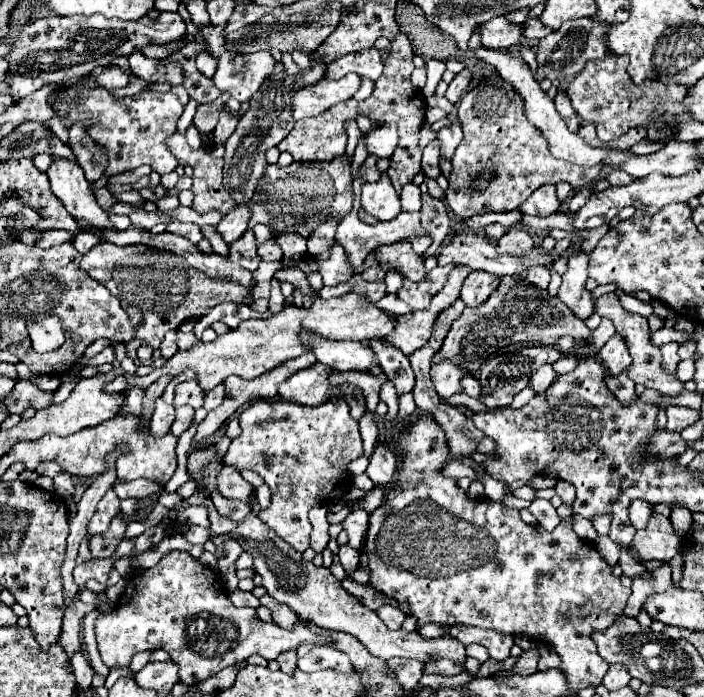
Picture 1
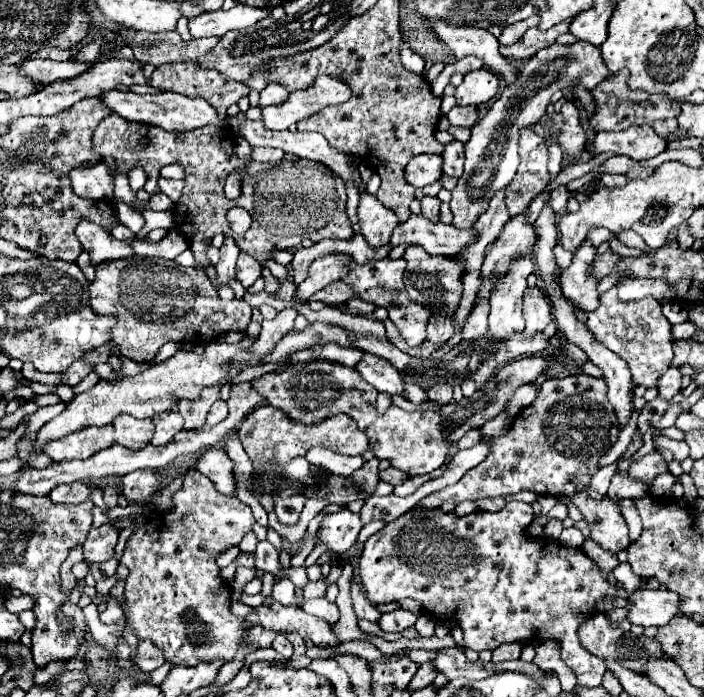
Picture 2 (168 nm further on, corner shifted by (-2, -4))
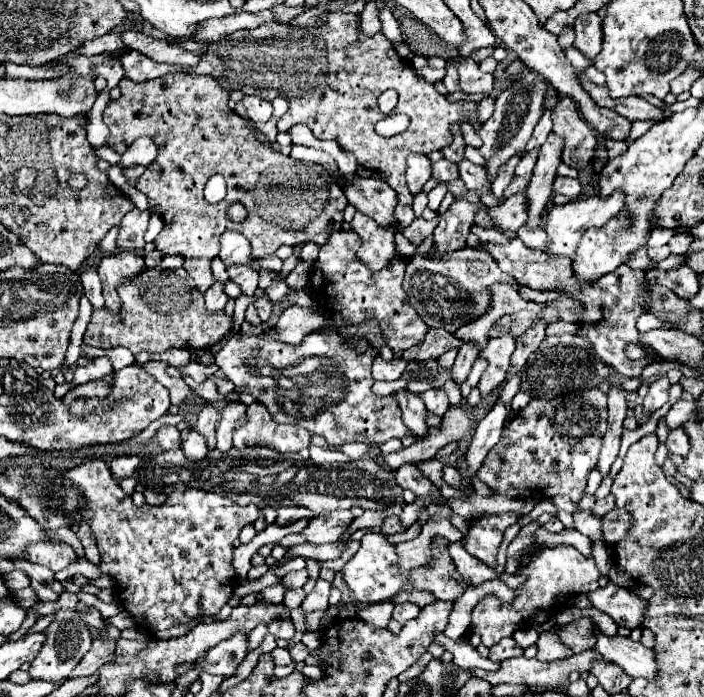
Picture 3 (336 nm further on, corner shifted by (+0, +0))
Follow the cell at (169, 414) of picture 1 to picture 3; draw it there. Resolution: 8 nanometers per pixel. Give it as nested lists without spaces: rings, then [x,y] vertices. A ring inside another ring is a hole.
[[[162,426],[156,434],[156,440],[164,450],[178,450],[180,448],[180,430],[176,426]]]

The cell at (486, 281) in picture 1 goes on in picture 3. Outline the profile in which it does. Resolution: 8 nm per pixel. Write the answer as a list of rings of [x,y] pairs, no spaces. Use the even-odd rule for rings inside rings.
[[[462,344],[460,352],[458,352],[458,358],[456,358],[454,366],[452,366],[452,380],[454,380],[458,386],[466,380],[470,368],[472,368],[472,364],[474,364],[474,358],[478,358],[478,354],[480,354],[480,352],[478,352],[474,346]]]

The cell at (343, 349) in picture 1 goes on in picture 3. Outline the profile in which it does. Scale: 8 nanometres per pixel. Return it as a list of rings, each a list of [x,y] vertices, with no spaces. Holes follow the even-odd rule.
[[[398,390],[394,392],[394,396],[398,398],[400,406],[402,406],[402,418],[406,422],[406,426],[410,428],[410,432],[414,434],[414,438],[426,438],[428,436],[428,424],[426,424],[426,406],[422,402],[420,396],[412,394],[412,392],[404,392]]]

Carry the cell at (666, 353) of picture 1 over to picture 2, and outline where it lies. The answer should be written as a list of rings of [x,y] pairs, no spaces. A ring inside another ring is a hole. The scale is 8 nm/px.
[[[670,366],[670,368],[658,378],[658,394],[660,394],[660,398],[670,400],[670,398],[682,388],[682,386],[680,386],[680,378],[682,378],[680,366]]]

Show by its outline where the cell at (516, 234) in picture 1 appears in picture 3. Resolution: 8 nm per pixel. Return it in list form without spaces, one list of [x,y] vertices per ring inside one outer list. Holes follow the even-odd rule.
[[[502,334],[498,338],[492,338],[488,342],[488,346],[480,352],[488,360],[488,368],[478,382],[478,390],[480,390],[482,398],[492,394],[494,390],[498,390],[500,384],[504,382],[514,348],[516,348],[514,338],[510,334]]]

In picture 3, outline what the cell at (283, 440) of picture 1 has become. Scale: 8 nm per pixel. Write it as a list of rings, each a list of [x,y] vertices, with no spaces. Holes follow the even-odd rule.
[[[250,404],[248,406],[248,424],[234,432],[234,446],[268,446],[276,448],[278,452],[290,452],[294,448],[308,448],[310,446],[310,432],[292,426],[292,424],[278,424],[270,418],[266,406]]]

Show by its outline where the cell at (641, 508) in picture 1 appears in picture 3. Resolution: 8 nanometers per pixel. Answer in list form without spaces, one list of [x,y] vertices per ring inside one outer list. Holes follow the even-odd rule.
[[[618,508],[610,510],[602,520],[602,540],[612,546],[614,542],[618,542],[618,538],[622,538],[622,534],[626,534],[628,526],[630,526],[630,516],[624,514],[624,510]]]

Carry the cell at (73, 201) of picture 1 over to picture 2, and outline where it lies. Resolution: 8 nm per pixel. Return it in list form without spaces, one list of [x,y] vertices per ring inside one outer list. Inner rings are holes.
[[[90,220],[78,222],[76,238],[80,240],[82,248],[88,250],[92,264],[116,260],[116,258],[130,258],[134,254],[126,242],[116,240],[106,228],[102,228],[100,224],[90,222]]]

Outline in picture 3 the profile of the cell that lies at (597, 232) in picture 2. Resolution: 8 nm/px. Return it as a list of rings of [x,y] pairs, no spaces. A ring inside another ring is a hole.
[[[655,228],[650,232],[646,243],[647,247],[659,247],[668,244],[674,236],[675,231],[672,228]]]

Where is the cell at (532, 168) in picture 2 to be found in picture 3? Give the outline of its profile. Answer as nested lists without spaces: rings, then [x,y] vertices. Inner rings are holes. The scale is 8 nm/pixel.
[[[532,150],[532,152],[526,152],[526,154],[522,156],[520,164],[516,166],[516,172],[514,172],[512,182],[510,182],[508,188],[504,190],[504,196],[512,196],[512,194],[516,194],[516,192],[522,192],[522,190],[528,186],[530,174],[532,174],[534,164],[536,164],[536,154],[538,154],[538,150]]]

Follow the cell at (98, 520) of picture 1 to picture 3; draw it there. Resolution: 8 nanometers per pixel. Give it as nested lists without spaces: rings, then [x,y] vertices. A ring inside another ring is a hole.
[[[124,454],[124,456],[118,456],[110,462],[110,470],[112,470],[114,478],[120,480],[126,476],[132,476],[140,464],[142,464],[142,458],[134,456],[134,454]]]

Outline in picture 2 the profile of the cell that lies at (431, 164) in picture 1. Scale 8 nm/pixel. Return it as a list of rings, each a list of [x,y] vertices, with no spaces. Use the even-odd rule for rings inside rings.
[[[422,154],[408,162],[406,178],[412,186],[424,188],[426,184],[434,184],[442,176],[442,156]]]

